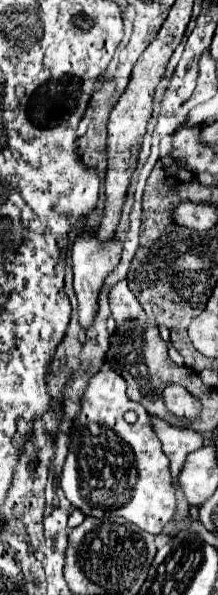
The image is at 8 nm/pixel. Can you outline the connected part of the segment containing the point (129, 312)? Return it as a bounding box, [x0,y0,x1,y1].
[109,281,145,325]

